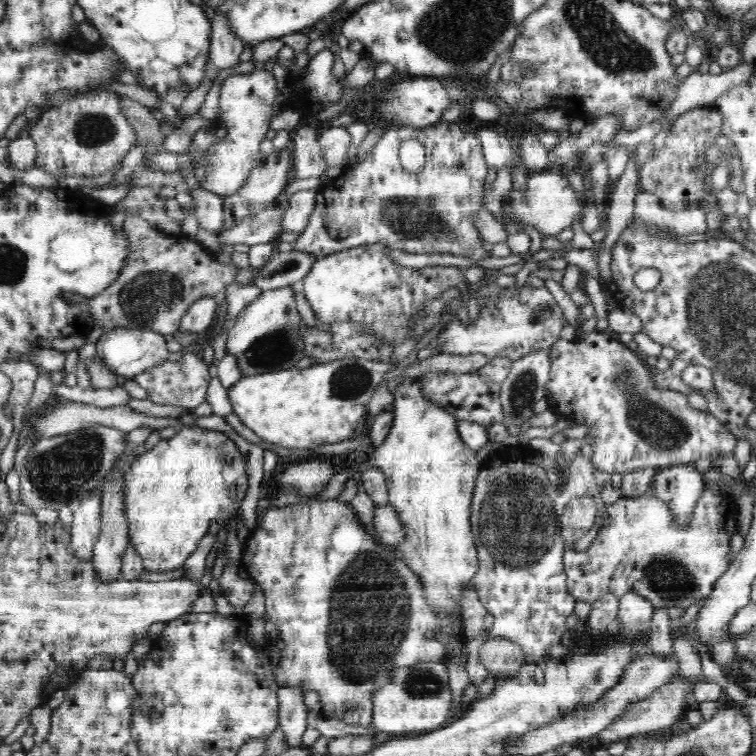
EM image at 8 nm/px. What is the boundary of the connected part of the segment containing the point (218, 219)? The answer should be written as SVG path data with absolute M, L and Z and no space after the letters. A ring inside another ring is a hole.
M202 188L189 190L195 202L194 215L198 226L219 234L224 222L223 198Z

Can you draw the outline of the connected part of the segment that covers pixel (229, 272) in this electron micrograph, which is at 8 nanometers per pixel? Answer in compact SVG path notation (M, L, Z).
M127 215L122 232L130 241L128 262L116 281L89 302L89 314L97 326L109 329L152 329L160 334L179 330L184 314L196 299L225 292L228 284L252 287L257 271L219 263L215 253L182 232L169 235L137 215Z

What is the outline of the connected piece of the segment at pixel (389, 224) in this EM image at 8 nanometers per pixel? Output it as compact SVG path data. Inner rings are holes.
M466 116L462 118L461 123L438 121L426 130L418 130L422 132L418 140L425 148L425 165L417 174L406 171L400 165L399 158L394 160L388 156L388 150L392 152L392 144L388 138L394 136L394 130L402 128L389 128L363 162L343 169L342 182L339 182L339 172L336 172L329 182L318 190L307 227L292 244L293 250L314 253L320 258L360 245L382 243L390 249L398 249L408 254L456 254L475 260L493 256L483 247L483 237L473 221L473 214L484 209L482 191L489 167L482 143L478 139L480 126L473 124Z

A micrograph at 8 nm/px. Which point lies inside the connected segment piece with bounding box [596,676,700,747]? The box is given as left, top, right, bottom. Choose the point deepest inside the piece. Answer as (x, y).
(666, 705)

